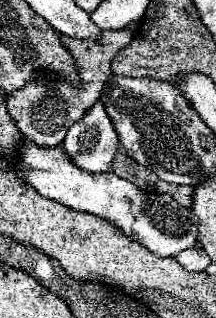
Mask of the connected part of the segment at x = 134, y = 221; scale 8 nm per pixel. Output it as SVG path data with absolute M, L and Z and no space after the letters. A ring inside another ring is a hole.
M25 141L21 147L17 171L21 173L23 181L33 185L43 197L55 199L75 211L85 211L109 221L131 241L145 245L151 253L159 257L177 257L181 251L197 243L199 219L189 207L179 205L167 193L143 193L137 185L119 179L113 173L89 175L71 163L61 145L55 149L43 149L31 141Z

